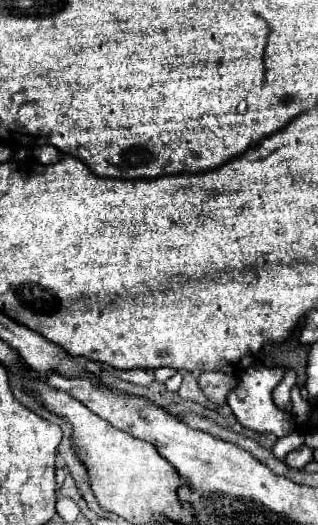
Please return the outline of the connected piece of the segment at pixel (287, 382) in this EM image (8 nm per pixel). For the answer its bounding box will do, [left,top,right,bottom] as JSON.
[275,369,295,411]

